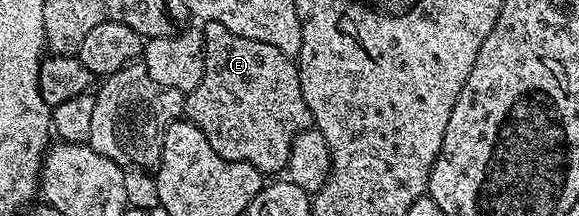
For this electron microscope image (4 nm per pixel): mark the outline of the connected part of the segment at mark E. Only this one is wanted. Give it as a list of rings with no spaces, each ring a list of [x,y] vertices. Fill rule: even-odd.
[[[207,22],[202,31],[202,82],[187,93],[184,116],[206,134],[206,142],[222,158],[246,162],[262,174],[283,173],[294,138],[312,124],[306,98],[302,96],[299,67],[282,50],[266,46],[266,42],[242,38],[226,30],[222,22]]]

